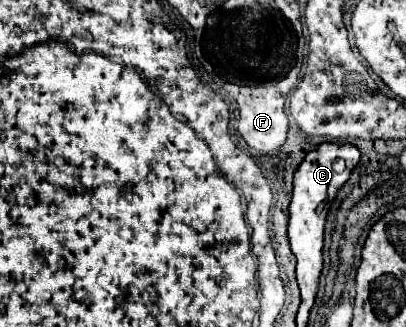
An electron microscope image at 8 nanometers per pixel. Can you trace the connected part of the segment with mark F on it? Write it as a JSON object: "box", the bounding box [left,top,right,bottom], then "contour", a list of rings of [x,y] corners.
{"box":[227,71,299,155],"contour":[[[295,71],[295,73],[291,73],[285,79],[279,79],[275,83],[265,83],[265,85],[257,85],[257,87],[227,85],[229,95],[239,105],[239,113],[241,113],[239,133],[247,141],[247,145],[251,149],[257,149],[261,153],[273,155],[285,143],[287,129],[289,129],[289,121],[287,121],[287,115],[285,115],[285,97],[289,95],[289,91],[295,85],[295,81],[299,79],[299,71]]]}

